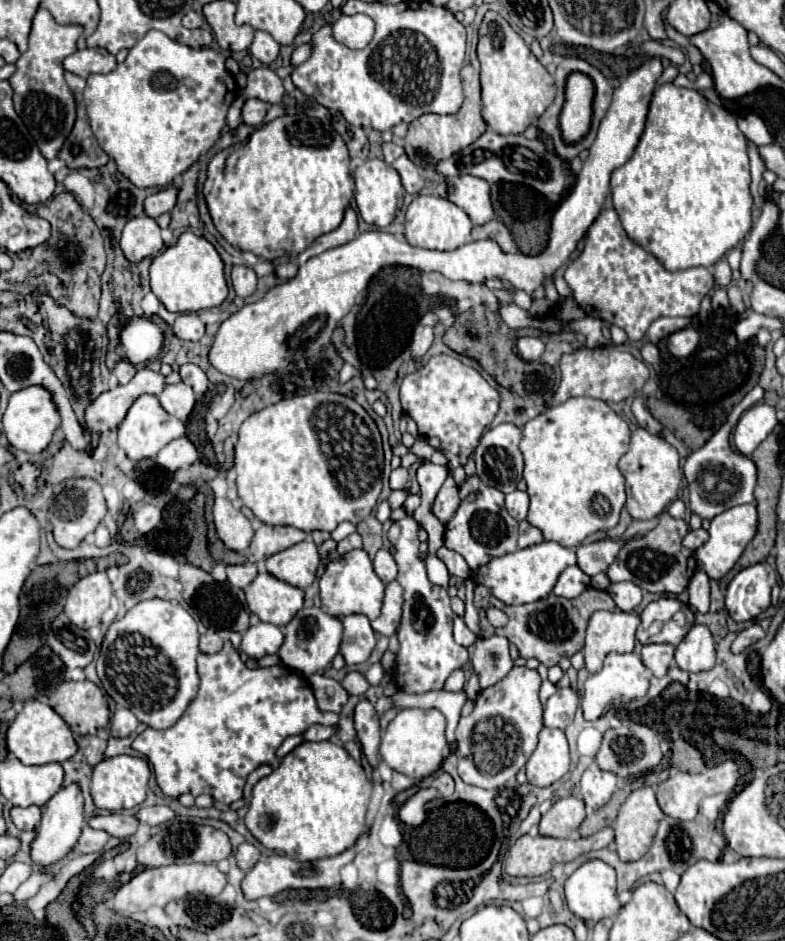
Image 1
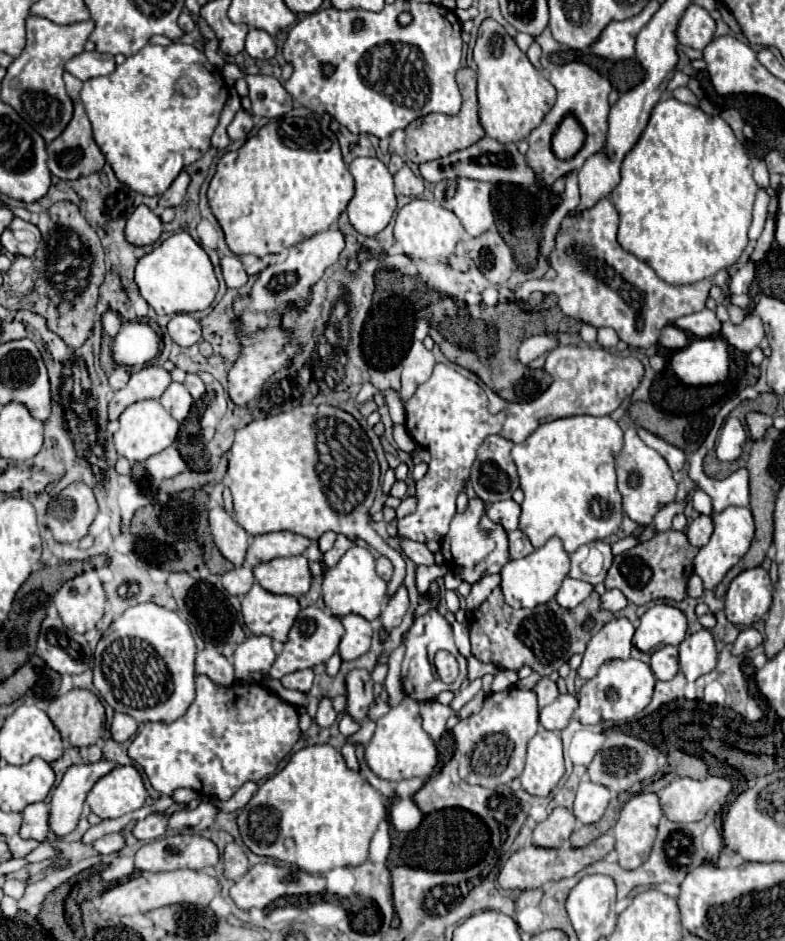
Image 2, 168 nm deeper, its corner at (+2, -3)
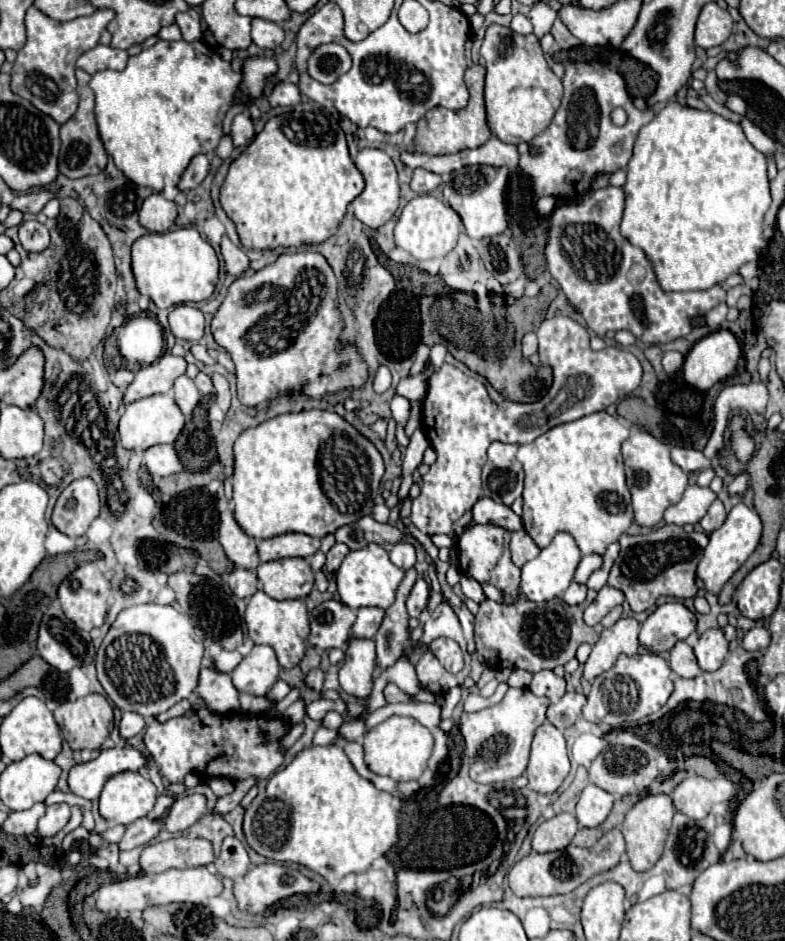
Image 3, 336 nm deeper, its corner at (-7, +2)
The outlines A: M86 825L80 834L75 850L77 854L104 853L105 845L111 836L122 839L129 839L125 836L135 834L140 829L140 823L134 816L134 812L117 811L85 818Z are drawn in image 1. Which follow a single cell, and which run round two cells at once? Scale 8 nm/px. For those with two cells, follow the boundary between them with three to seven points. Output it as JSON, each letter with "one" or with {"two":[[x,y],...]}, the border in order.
{"A":{"two":[[86,825],[95,829],[102,829],[109,837]]}}

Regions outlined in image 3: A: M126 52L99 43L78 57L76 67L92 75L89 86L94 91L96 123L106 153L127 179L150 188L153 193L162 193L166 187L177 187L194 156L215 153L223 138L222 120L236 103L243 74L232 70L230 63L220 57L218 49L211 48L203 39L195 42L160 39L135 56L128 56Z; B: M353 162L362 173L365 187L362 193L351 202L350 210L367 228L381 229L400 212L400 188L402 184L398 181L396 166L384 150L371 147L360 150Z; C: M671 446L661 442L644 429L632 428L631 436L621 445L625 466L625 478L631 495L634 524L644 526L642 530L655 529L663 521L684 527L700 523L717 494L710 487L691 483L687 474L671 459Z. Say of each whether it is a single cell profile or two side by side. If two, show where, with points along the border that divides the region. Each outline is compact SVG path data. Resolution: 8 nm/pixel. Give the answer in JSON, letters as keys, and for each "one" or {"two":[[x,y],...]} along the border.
{"A":{"two":[[129,56],[125,66],[121,69],[102,69],[92,75]]},"B":"one","C":{"two":[[690,482],[682,492],[681,498],[663,512],[663,520]]}}

